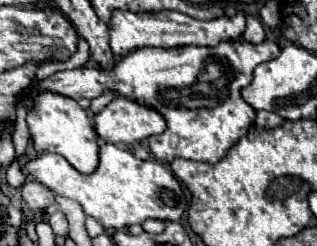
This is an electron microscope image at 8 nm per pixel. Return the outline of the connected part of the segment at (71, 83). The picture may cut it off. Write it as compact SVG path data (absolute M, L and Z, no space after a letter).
M247 40L219 42L215 48L207 46L177 46L175 50L143 48L125 56L113 70L105 72L99 68L77 68L55 72L53 76L33 84L35 94L53 92L79 98L97 98L103 90L115 90L121 96L143 102L167 120L163 134L149 138L149 148L159 162L169 164L175 158L219 162L227 150L247 134L255 120L255 110L243 102L241 88L253 80L253 68L261 62L279 56L279 46L273 40L251 44Z

